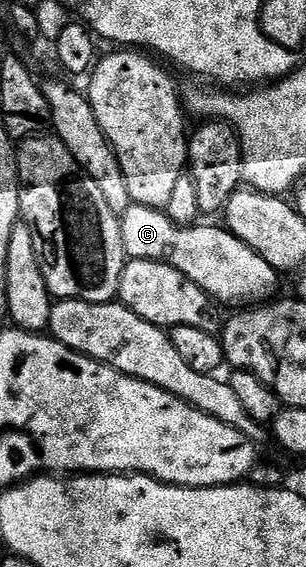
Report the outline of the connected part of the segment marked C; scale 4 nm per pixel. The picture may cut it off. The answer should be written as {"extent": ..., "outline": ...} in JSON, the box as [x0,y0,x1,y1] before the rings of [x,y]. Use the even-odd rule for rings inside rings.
{"extent":[121,204,280,306],"outline":[[[141,204],[129,207],[121,221],[128,259],[169,263],[222,305],[260,306],[278,295],[280,273],[229,229],[203,224],[182,226],[174,223],[162,209]]]}

